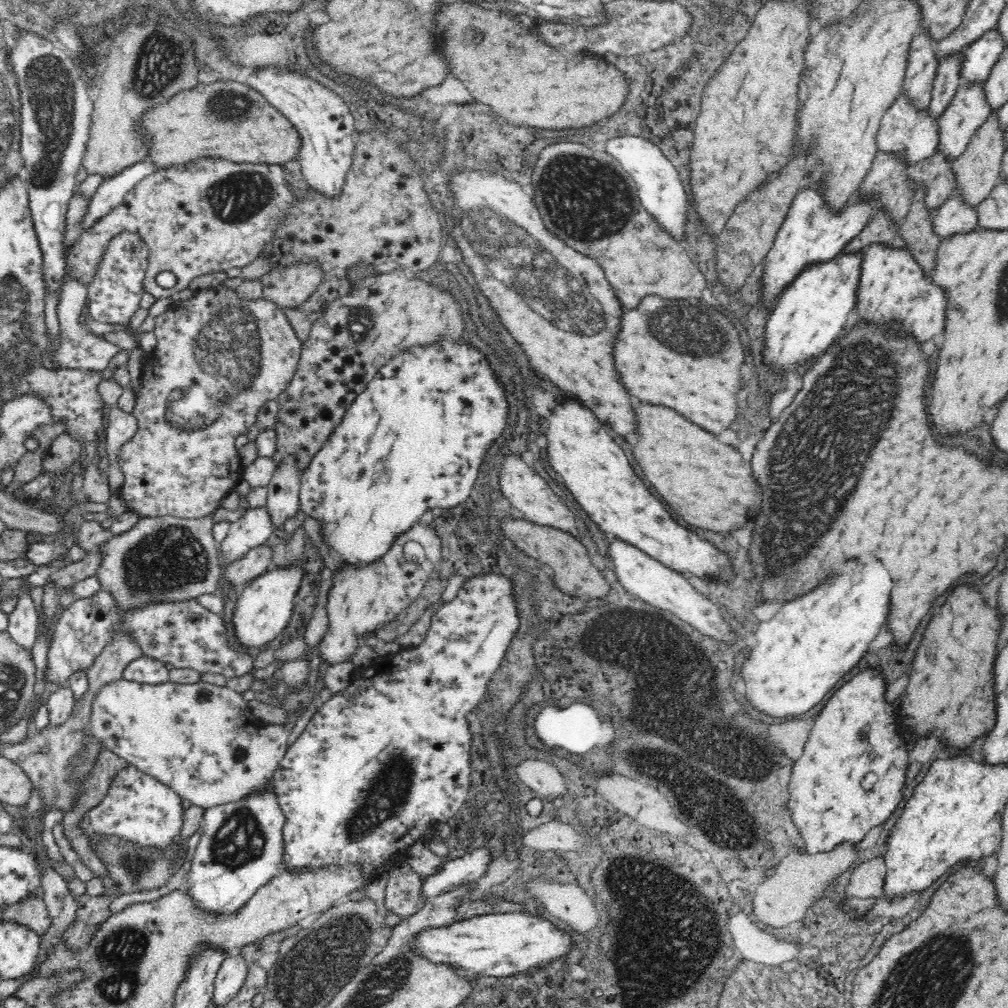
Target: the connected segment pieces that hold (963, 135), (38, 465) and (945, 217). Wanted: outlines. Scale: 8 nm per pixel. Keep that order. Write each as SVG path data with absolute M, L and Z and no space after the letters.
M976 80L976 82L962 82L958 92L954 94L950 106L946 108L946 112L938 118L938 126L940 126L940 146L938 150L942 150L944 154L948 154L950 158L958 158L970 144L972 136L976 134L976 130L988 122L990 114L994 108L990 108L988 104L988 96L986 96L986 80Z
M60 420L60 422L54 422L54 424L40 424L38 430L40 430L40 438L38 438L40 448L38 448L38 450L28 450L28 452L18 460L18 464L14 466L14 470L16 470L14 480L12 480L10 486L6 486L6 492L8 492L10 496L14 496L14 492L16 492L18 488L22 488L26 482L30 482L30 480L34 480L34 478L40 476L40 470L44 468L44 466L42 466L42 456L44 456L44 452L50 450L52 442L54 442L60 434L66 432L66 424L64 424L62 420Z
M954 192L948 196L934 212L934 230L942 236L942 240L956 232L968 232L980 226L978 208L970 204L964 194Z

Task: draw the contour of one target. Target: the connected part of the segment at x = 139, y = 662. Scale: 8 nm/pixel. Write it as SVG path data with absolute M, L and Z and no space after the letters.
M142 656L142 658L132 660L132 662L124 668L122 678L124 678L126 682L140 682L140 684L158 686L158 684L170 682L170 670L166 670L166 664Z

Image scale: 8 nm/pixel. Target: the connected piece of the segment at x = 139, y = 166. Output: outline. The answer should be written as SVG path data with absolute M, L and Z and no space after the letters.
M148 154L144 160L134 162L132 166L122 168L122 172L118 172L112 178L104 178L104 182L100 184L100 188L96 190L96 194L90 198L90 208L84 220L84 230L88 226L92 226L92 222L96 222L100 216L108 214L110 210L114 210L116 206L122 204L124 196L134 190L144 178L152 176L158 170L154 158Z

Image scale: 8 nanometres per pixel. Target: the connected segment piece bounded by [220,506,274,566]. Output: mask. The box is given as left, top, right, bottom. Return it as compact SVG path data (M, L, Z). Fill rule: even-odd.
M268 506L248 508L246 514L230 526L228 536L220 546L222 564L228 566L230 562L242 558L246 550L266 544L272 532L274 532L274 522L272 522L272 514L268 512Z

